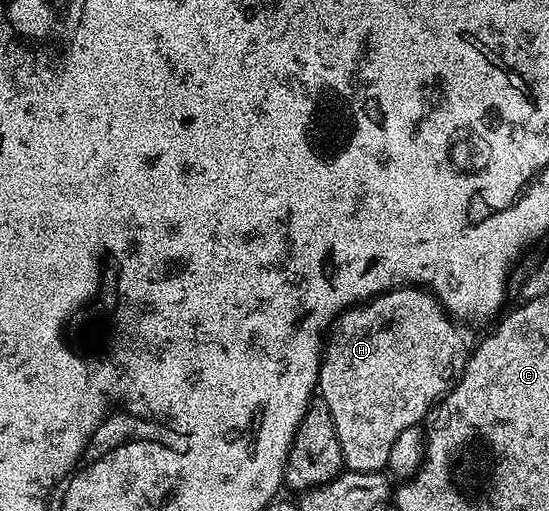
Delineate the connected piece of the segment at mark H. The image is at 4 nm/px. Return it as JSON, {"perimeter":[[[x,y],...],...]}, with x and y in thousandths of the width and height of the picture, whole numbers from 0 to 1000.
{"perimeter":[[[721,562],[714,569],[703,569],[698,577],[683,577],[679,585],[668,585],[643,601],[630,603],[603,632],[587,691],[587,720],[579,732],[579,765],[585,781],[597,785],[597,800],[605,800],[605,824],[612,824],[612,855],[619,855],[623,904],[636,920],[696,922],[705,912],[709,886],[714,881],[714,871],[721,865],[721,855],[734,847],[736,840],[763,834],[785,810],[792,791],[840,742],[842,726],[849,720],[852,677],[849,679],[847,667],[842,665],[834,640],[836,634],[807,609],[803,593],[781,569],[767,562]]]}

